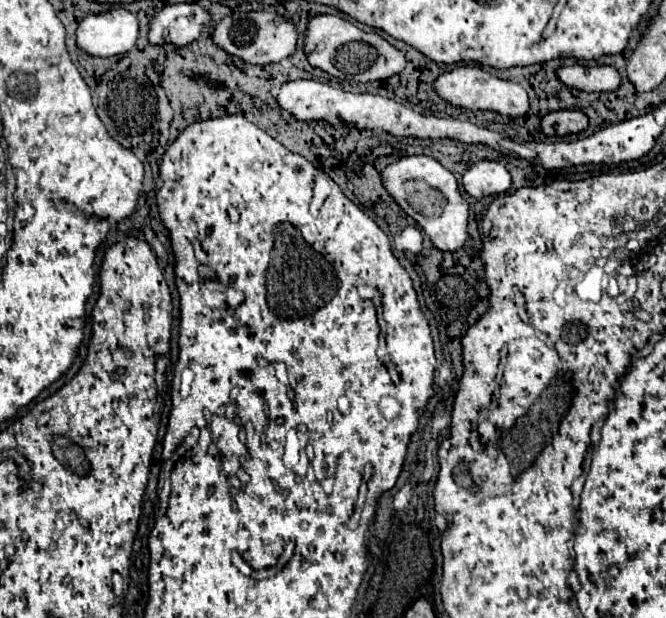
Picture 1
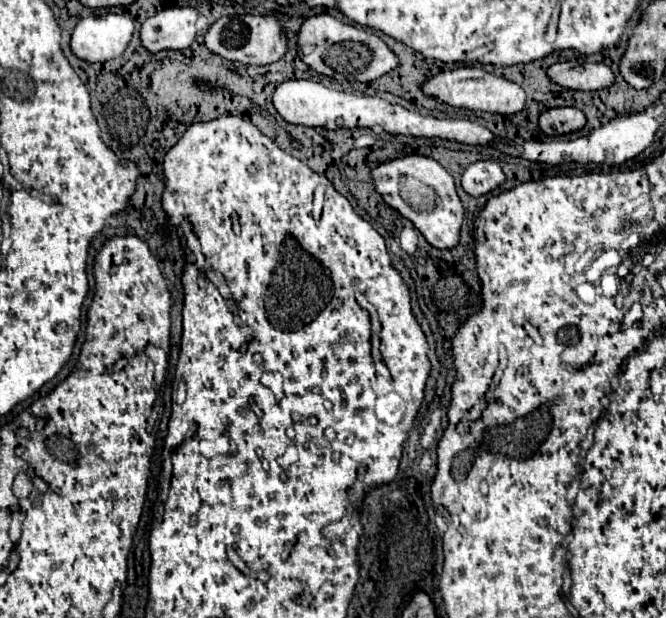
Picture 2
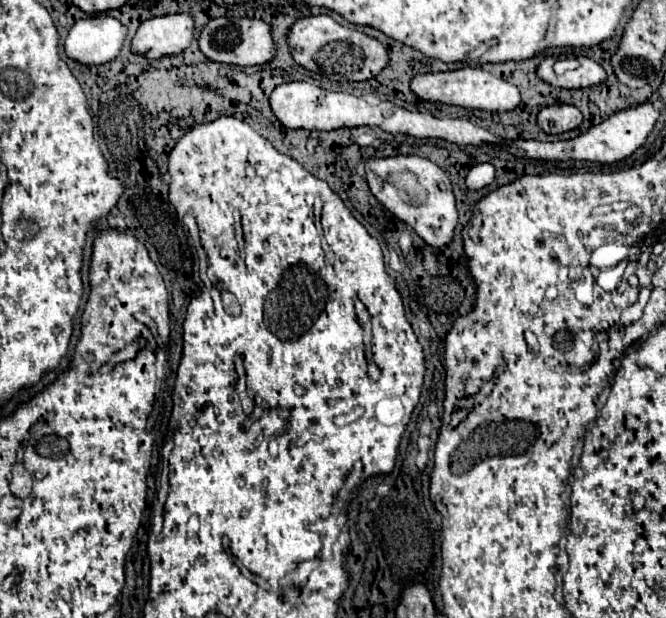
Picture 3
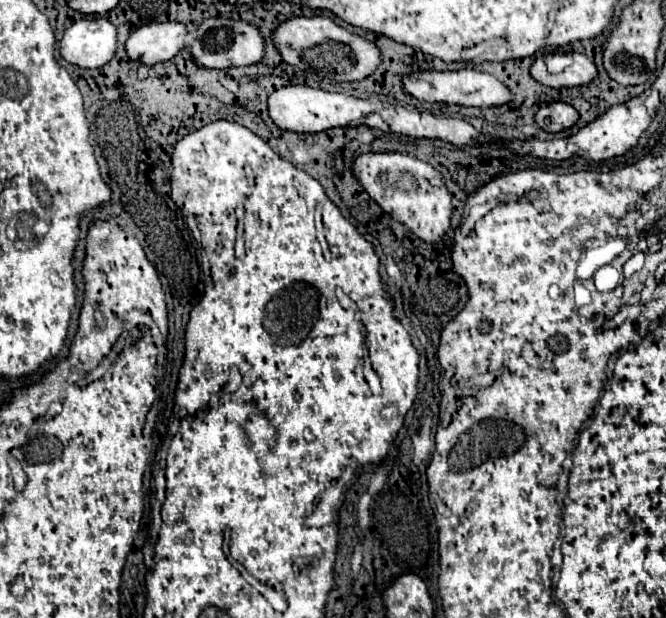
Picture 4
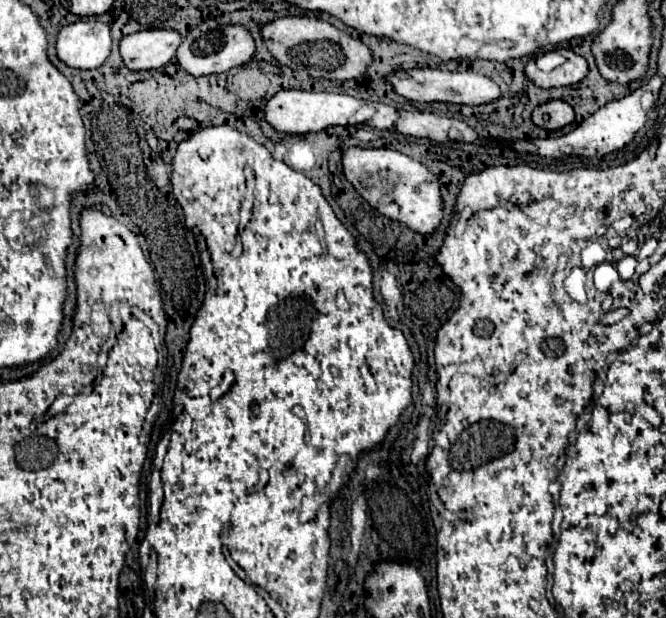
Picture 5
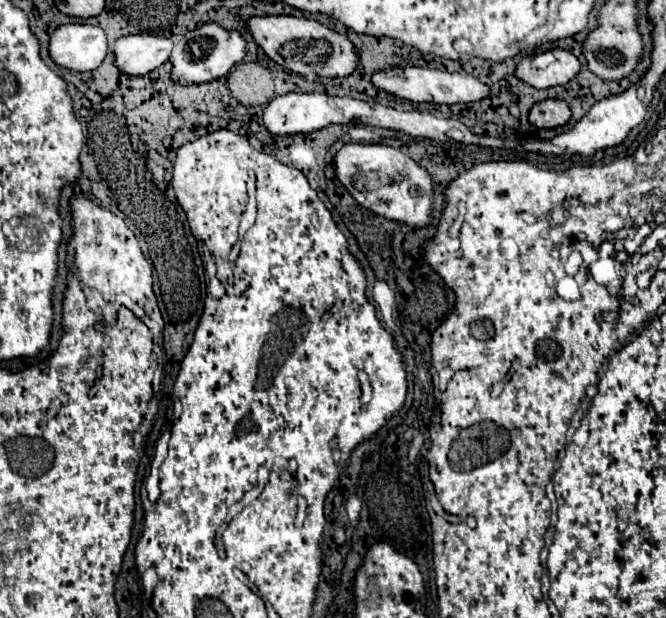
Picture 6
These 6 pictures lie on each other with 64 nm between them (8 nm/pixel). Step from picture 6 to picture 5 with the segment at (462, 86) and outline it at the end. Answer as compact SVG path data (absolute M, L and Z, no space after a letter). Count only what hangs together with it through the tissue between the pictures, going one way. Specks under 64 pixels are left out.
M432 68L398 70L386 76L386 82L396 90L396 94L414 102L446 102L446 104L486 104L500 98L500 88L494 80L480 76L472 70L464 72L444 72Z

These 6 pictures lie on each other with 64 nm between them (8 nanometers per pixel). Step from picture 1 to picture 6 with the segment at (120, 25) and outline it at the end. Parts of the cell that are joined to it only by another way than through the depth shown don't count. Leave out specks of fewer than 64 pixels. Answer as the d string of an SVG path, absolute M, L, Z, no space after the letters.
M64 24L58 26L48 44L50 58L68 70L74 72L92 72L96 70L104 56L108 44L102 28L88 24Z

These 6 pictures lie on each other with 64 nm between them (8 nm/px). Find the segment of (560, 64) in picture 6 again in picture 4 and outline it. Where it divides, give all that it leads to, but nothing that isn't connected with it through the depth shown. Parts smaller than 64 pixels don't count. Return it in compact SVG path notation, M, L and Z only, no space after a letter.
M574 54L574 64L570 64L568 68L564 68L558 74L550 74L546 72L546 66L542 62L542 58L536 58L534 64L530 66L530 76L548 86L548 88L570 88L570 86L582 86L588 84L590 80L596 78L596 66L590 58L586 58L584 54Z

